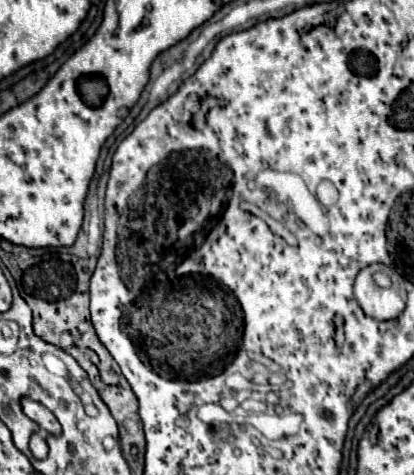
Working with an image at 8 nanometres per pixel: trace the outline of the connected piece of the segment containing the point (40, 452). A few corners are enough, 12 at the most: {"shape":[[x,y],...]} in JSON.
{"shape":[[36,433],[30,439],[30,449],[36,459],[46,459],[48,445]]}

